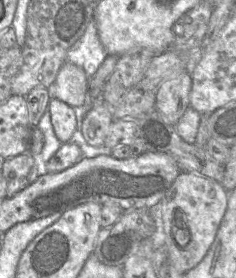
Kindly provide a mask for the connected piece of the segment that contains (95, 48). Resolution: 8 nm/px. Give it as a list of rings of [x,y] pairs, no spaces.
[[[93,19],[82,37],[68,50],[66,62],[82,67],[87,76],[91,77],[107,56]]]

